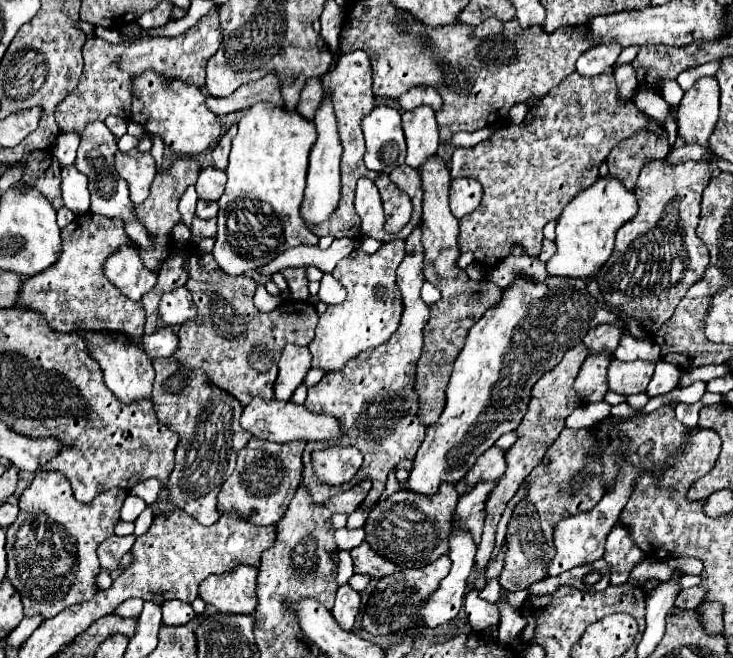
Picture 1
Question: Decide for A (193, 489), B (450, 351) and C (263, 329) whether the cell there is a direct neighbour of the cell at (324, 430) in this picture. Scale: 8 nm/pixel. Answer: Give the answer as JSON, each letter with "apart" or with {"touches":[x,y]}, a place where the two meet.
{"A":{"touches":[242,426]},"B":"apart","C":{"touches":[259,398]}}

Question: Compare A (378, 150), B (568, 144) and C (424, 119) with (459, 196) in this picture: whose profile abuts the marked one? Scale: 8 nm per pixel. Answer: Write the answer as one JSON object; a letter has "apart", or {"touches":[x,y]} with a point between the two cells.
{"A":"apart","B":{"touches":[481,188]},"C":"apart"}

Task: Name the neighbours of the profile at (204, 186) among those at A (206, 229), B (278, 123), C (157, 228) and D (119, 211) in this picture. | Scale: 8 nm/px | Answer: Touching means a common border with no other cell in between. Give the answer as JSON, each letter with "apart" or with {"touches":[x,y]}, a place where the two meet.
{"A":"apart","B":{"touches":[224,186]},"C":{"touches":[197,176]},"D":"apart"}

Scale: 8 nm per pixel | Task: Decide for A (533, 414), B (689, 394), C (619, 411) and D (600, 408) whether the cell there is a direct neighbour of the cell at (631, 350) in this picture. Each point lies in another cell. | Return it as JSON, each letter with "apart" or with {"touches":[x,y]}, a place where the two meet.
{"A":"apart","B":"apart","C":"apart","D":"apart"}

